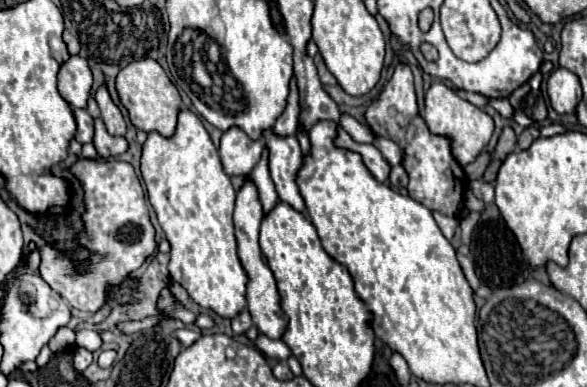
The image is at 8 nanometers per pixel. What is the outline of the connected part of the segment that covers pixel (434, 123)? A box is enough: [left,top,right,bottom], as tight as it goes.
[424,82,494,166]

